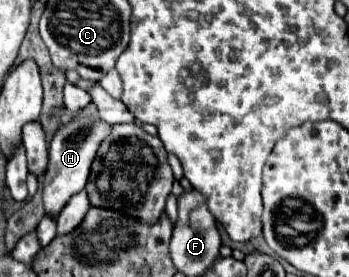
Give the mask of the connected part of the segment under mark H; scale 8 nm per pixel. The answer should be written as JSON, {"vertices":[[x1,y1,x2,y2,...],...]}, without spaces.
{"vertices":[[87,106,85,110,77,112,77,116,71,122,63,124,55,132,51,148,49,148,49,166,47,166,47,174,43,182,43,204,45,204,47,216,55,218,63,210,63,206,69,202,69,198,83,190,87,182,87,174,91,170,91,162,97,154,99,142,103,142,103,138,109,132,111,132,111,126,99,120,95,106]]}

